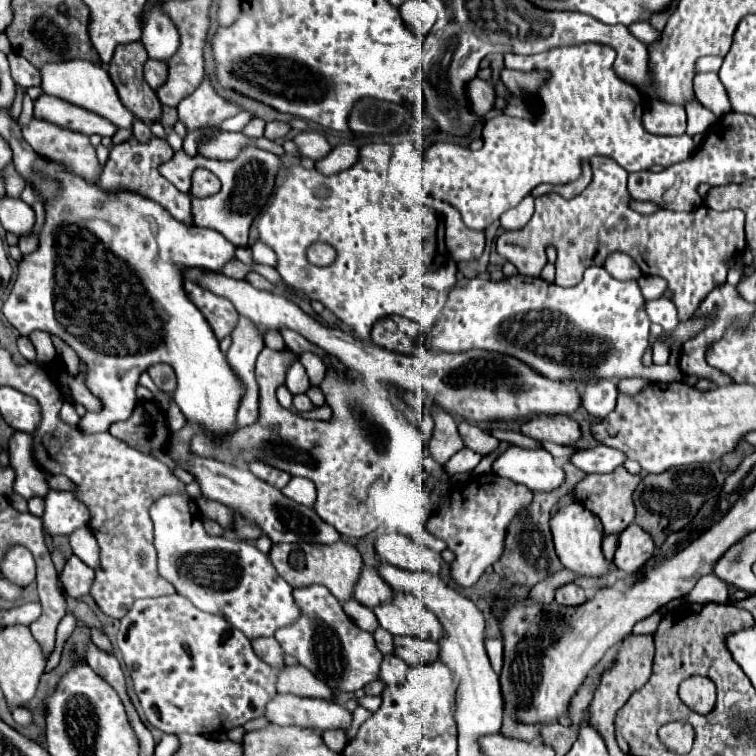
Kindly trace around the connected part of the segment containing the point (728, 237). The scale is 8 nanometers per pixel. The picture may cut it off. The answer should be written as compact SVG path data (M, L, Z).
M591 157L591 169L593 169L593 181L591 185L577 197L573 199L563 199L557 193L547 193L535 199L535 215L533 219L519 231L505 231L497 239L497 253L511 261L521 275L529 277L539 277L541 269L547 263L545 247L551 243L557 249L557 285L561 287L571 287L581 281L581 275L585 267L589 265L603 265L605 257L611 255L613 251L627 253L633 257L633 261L639 265L643 275L657 275L667 281L667 289L673 293L671 301L677 307L679 321L687 321L693 311L697 309L697 303L705 299L709 291L715 287L723 285L727 279L727 267L725 259L731 257L733 253L741 253L745 249L745 213L741 209L729 209L729 211L713 211L705 205L693 209L693 211L655 211L651 215L639 215L631 211L625 203L625 197L621 203L617 203L617 211L613 215L607 215L607 207L603 205L603 183L615 183L615 173L625 173L623 167L619 167L613 159L609 157Z

